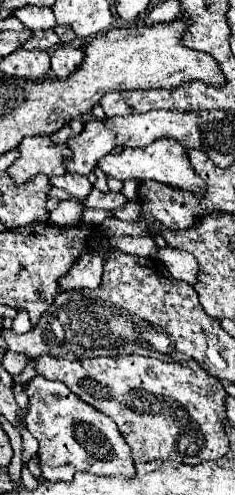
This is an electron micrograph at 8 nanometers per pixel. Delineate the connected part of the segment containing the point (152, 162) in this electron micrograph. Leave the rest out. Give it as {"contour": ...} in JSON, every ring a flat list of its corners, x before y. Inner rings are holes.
{"contour":[[155,139,153,143,149,143,145,147,123,147,123,151,117,155,109,153,109,155,101,157,97,165,107,177,115,177,121,181,125,181,125,179,141,179,141,181,157,179,161,183,193,191,197,197,201,197,205,193,203,179,199,175,195,175,189,159,185,157,185,149,175,139]]}

